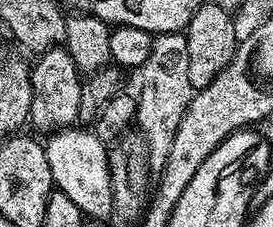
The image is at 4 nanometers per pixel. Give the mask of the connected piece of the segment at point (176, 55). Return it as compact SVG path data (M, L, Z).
M159 32L154 36L152 50L144 66L136 70L136 128L146 143L146 163L151 169L162 170L168 162L172 140L177 127L188 110L190 100L186 97L188 83L188 42L182 32Z

